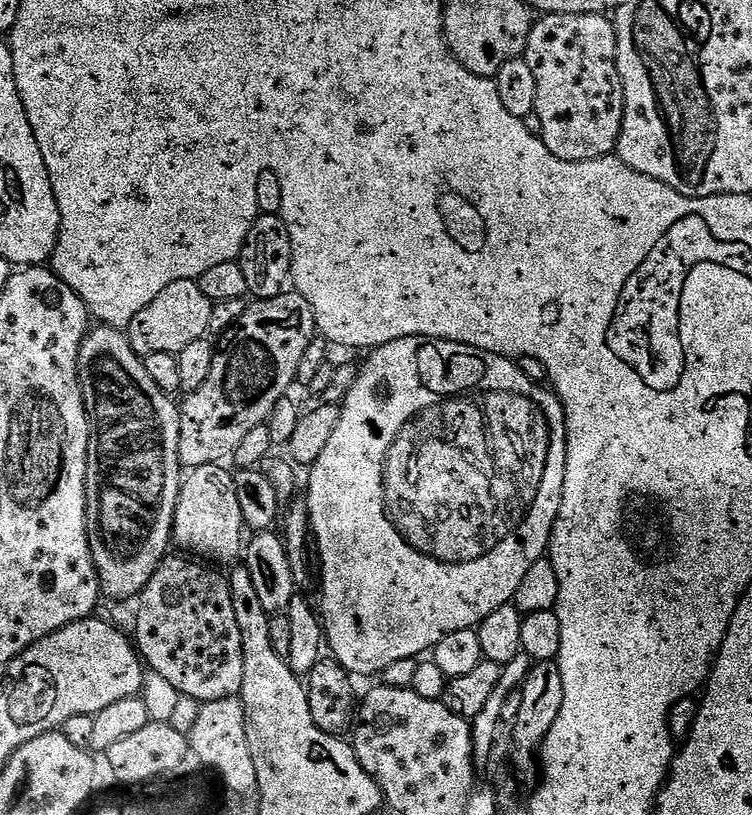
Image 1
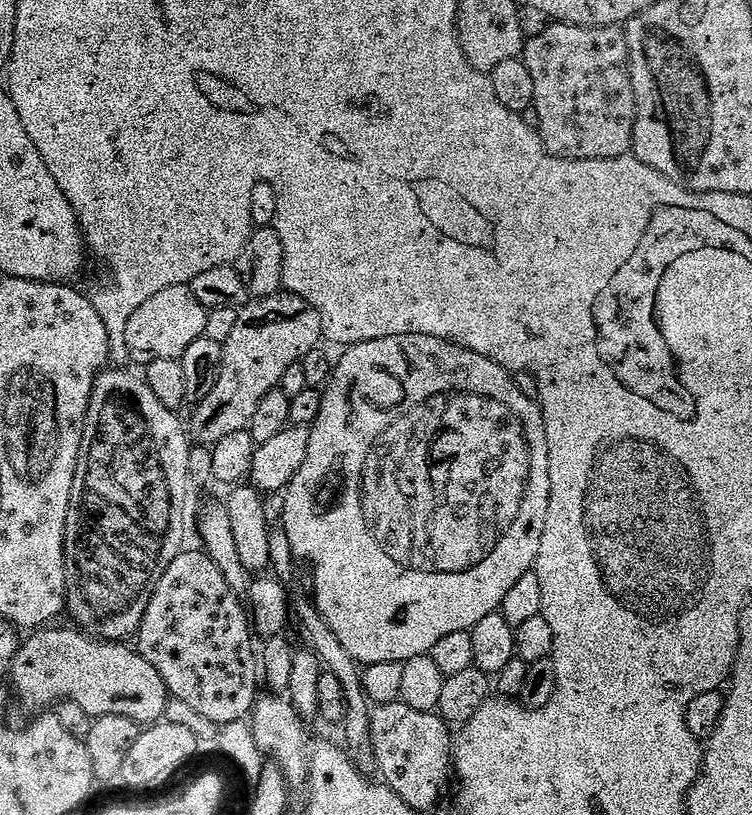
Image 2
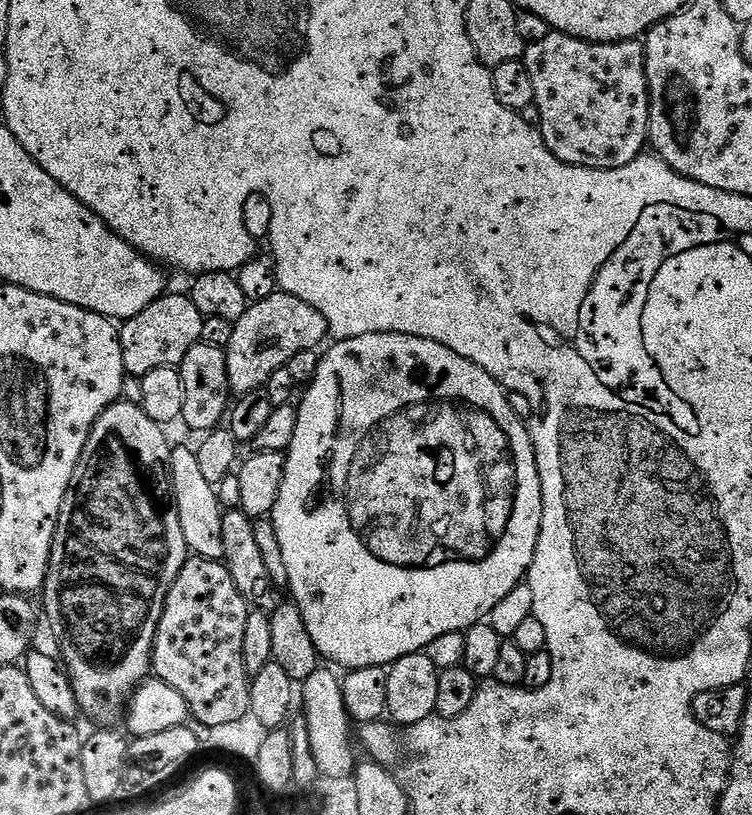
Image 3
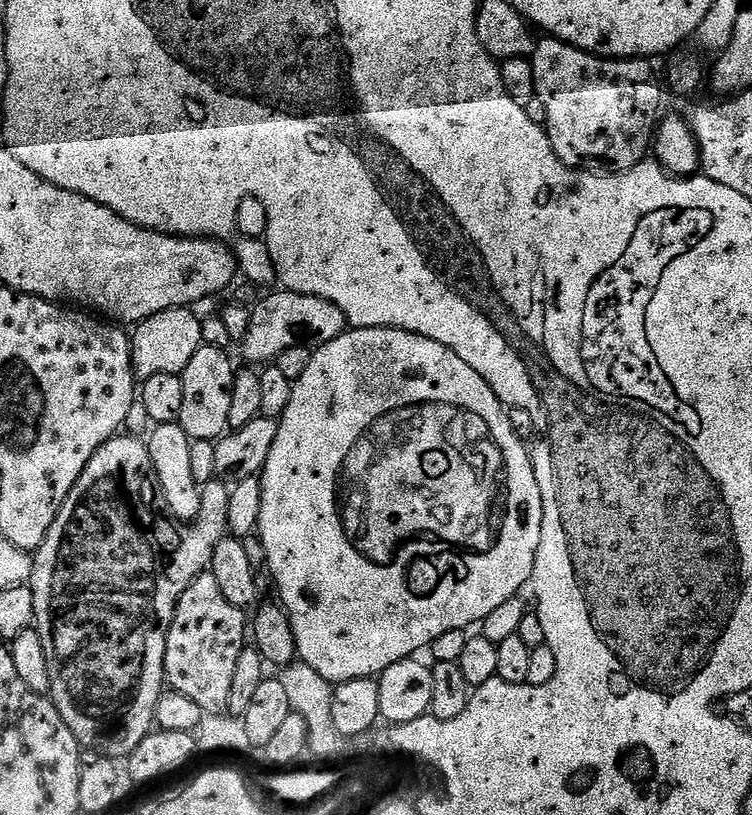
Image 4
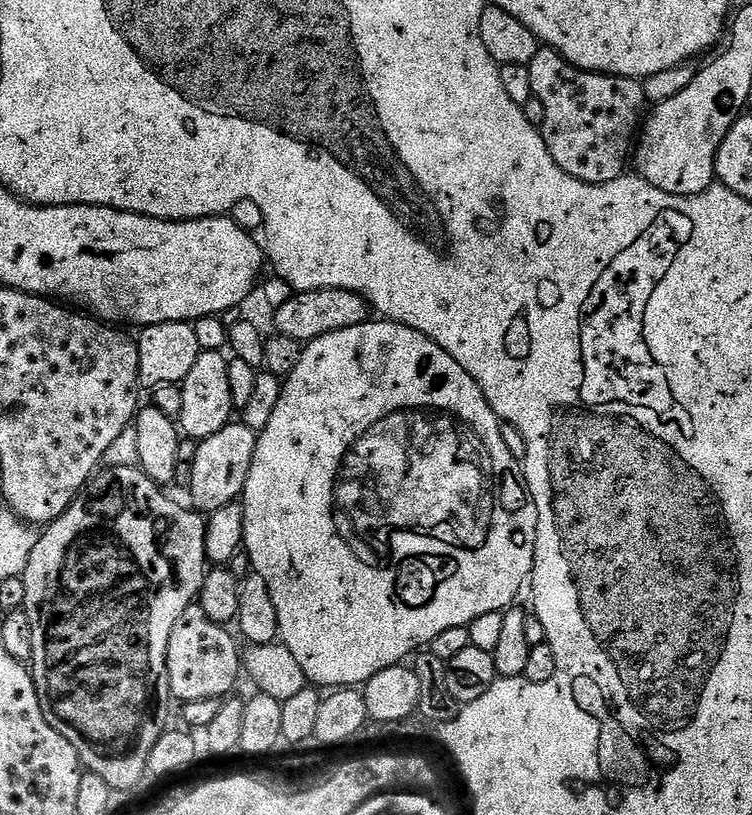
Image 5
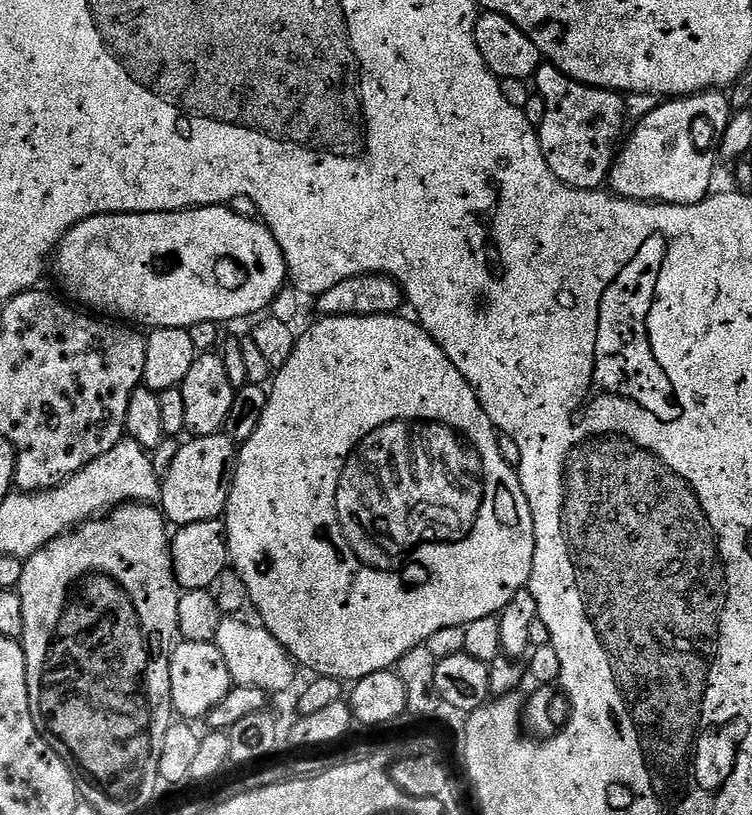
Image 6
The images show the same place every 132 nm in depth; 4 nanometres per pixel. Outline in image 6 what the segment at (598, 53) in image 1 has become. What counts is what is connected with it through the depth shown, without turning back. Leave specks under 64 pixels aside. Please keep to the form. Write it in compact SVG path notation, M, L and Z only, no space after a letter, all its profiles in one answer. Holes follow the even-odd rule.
M547 62L536 71L534 88L546 102L546 118L538 126L538 135L546 166L550 166L554 178L578 190L603 189L616 161L622 140L620 131L626 123L621 93L580 84Z

